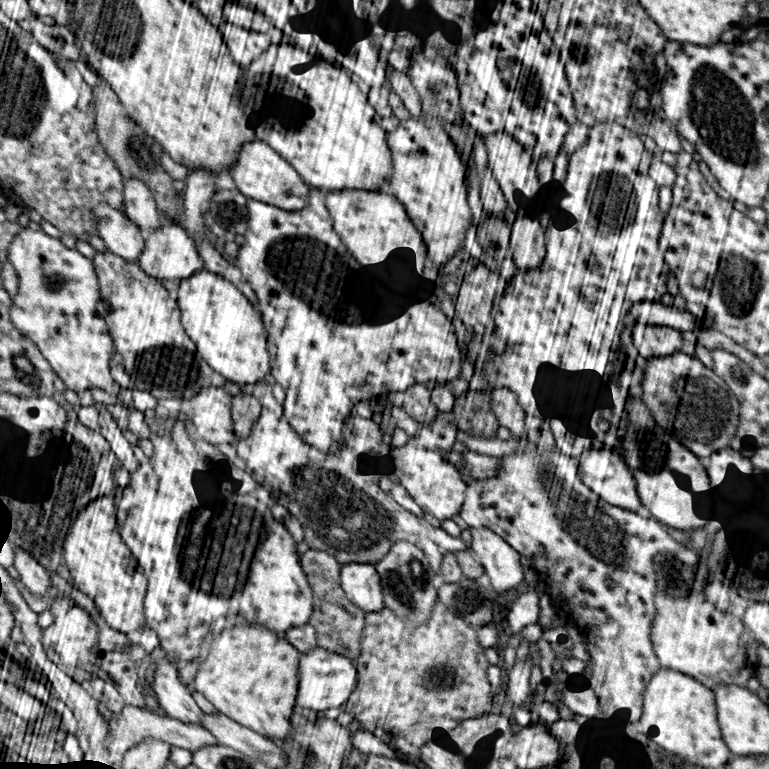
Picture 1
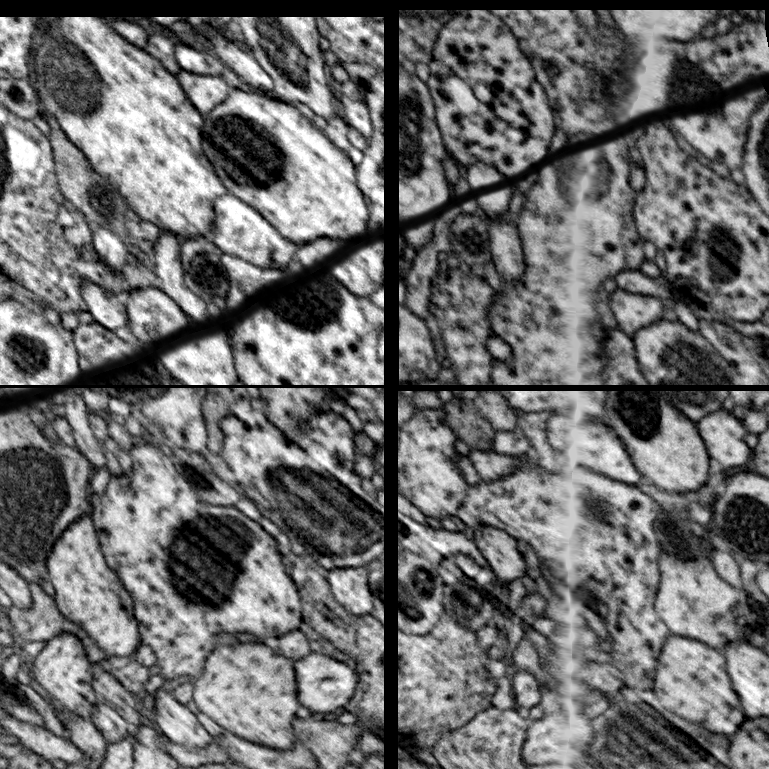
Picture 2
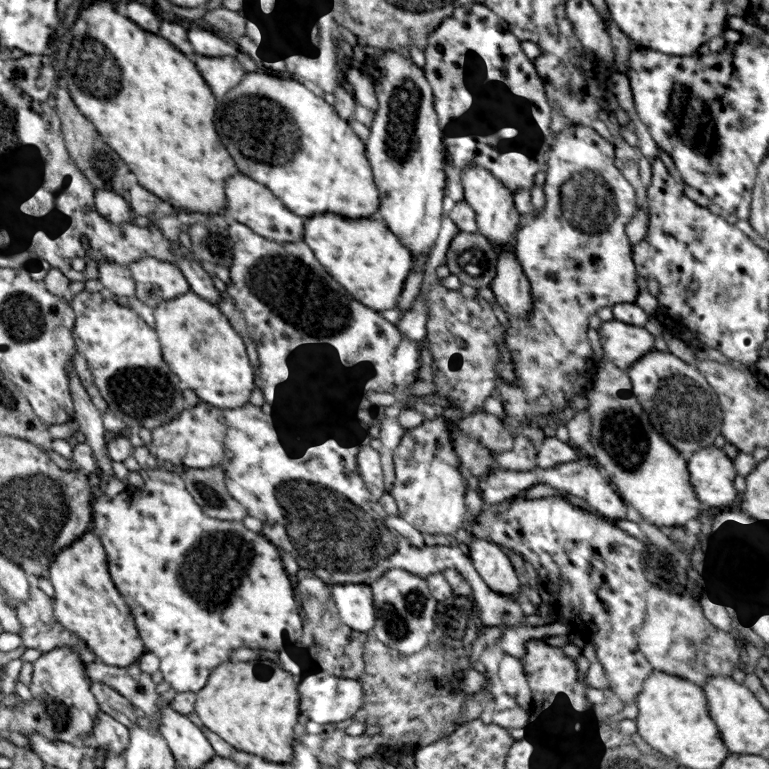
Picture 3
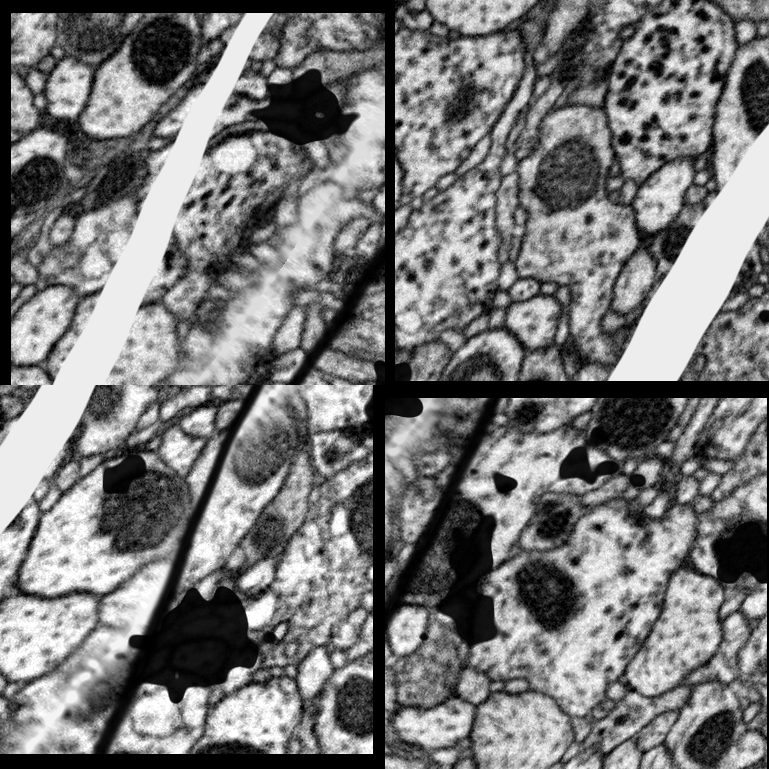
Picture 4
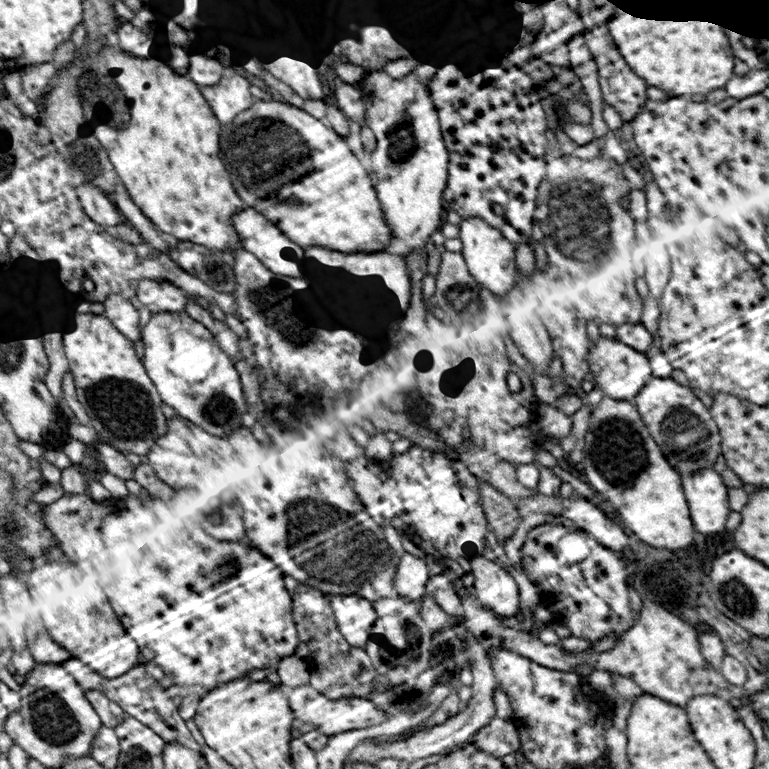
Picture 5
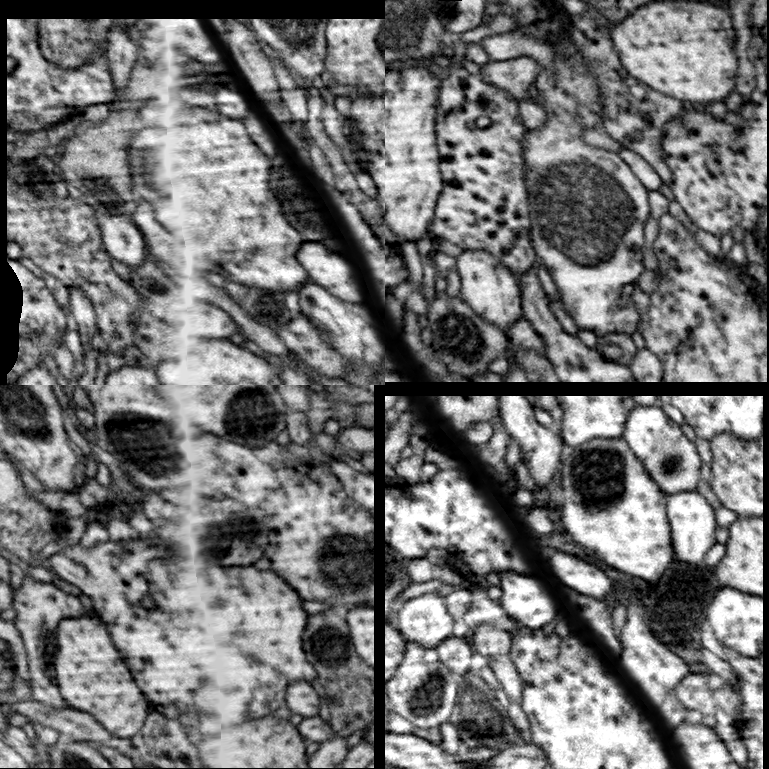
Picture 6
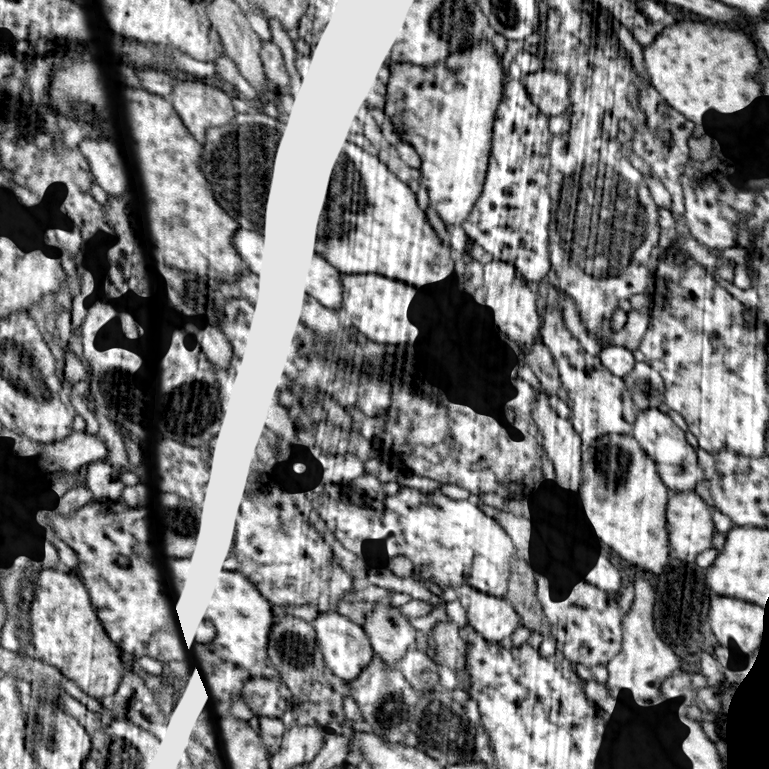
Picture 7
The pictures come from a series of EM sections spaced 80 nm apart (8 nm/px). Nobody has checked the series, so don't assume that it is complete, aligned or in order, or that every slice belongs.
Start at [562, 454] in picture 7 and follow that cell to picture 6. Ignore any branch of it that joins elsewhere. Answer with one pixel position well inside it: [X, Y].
[543, 450]

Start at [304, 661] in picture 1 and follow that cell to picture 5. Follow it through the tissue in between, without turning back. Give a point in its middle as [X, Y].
[332, 717]

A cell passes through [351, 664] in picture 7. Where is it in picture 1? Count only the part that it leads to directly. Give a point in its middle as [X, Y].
[361, 583]

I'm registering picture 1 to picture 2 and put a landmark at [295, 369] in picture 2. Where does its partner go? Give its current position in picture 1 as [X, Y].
[329, 360]

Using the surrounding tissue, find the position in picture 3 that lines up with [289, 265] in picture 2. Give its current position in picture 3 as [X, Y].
[290, 233]

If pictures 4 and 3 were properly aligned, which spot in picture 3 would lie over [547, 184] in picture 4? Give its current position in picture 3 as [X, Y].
[607, 205]

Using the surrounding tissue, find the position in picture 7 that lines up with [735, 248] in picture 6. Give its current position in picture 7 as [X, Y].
[734, 272]

